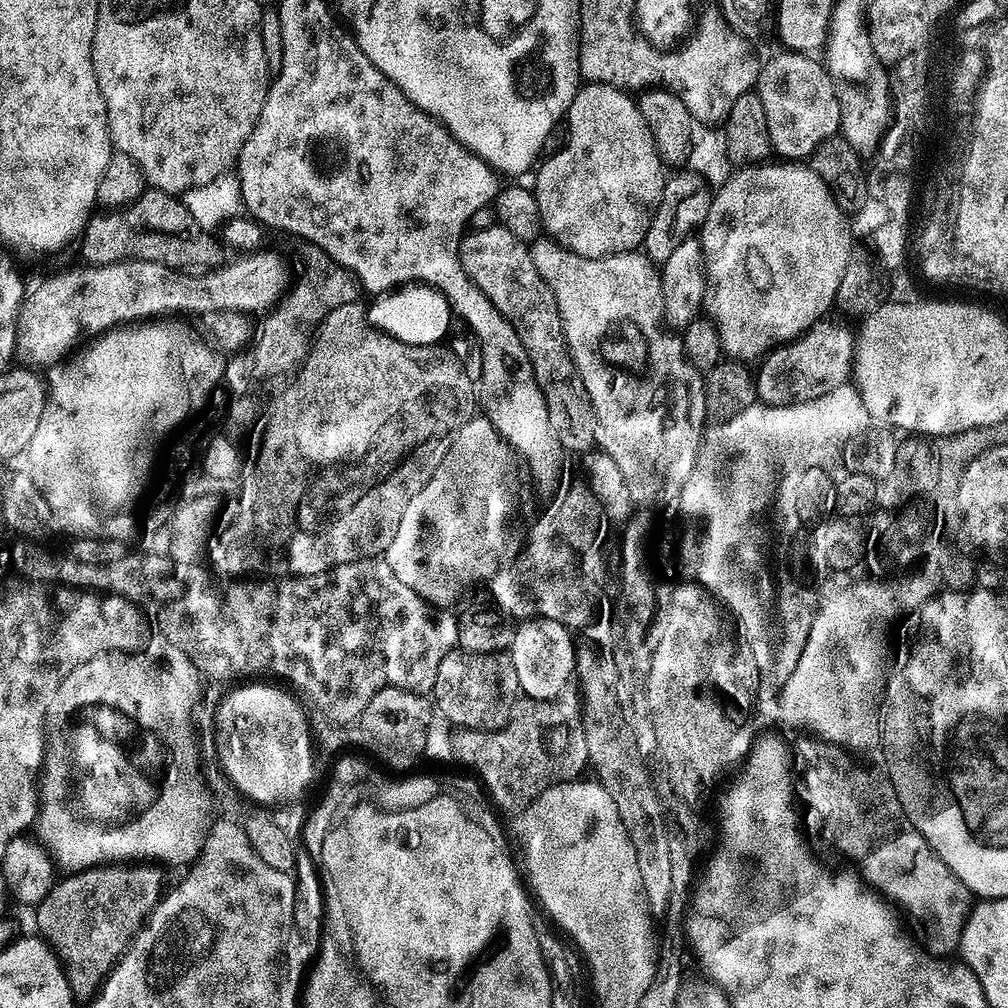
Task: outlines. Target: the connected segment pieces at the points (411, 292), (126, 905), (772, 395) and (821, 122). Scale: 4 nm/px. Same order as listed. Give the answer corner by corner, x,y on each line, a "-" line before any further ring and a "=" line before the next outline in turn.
413,282
397,287
391,292
377,295
376,300
366,308
366,319
374,328
387,333
407,345
430,345
441,343
454,321
454,313
448,299
429,284
=
101,866
99,868
88,868
85,872
75,872
65,875
63,877
65,880
57,879
55,883
53,883
51,890
46,894
46,898
42,898
42,902
35,905
34,912
36,912
37,928
35,931
39,933
44,943
53,949
58,959
60,959
60,964
64,968
66,978
70,982
73,1000
77,1002
83,1002
83,1000
85,1000
85,1002
91,1002
96,999
100,989
104,987
104,981
108,979
109,973
116,967
120,957
127,952
132,939
136,937
136,933
140,931
142,925
147,921
149,914
151,914
153,908
156,906
157,900
159,900
162,895
160,883
163,882
164,876
159,870
161,871
161,869
156,866
=
817,322
811,329
787,344
773,348
759,361
755,369
756,395
759,403
774,406
804,404
827,392
837,391
850,376
854,340
851,333
836,324
=
780,50
777,56
765,59
760,65
755,94
760,99
759,115
768,130
768,142
777,157
788,162
800,162
809,156
817,144
826,137
835,137
840,129
840,105
836,101
836,89
823,63
811,55
791,50

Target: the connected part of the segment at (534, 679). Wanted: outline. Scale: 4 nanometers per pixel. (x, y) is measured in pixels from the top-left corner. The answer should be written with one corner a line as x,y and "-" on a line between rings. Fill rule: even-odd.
539,618
521,620
515,629
510,655
521,693
529,700
556,700
559,692
574,680
578,644
572,641
573,633
565,624

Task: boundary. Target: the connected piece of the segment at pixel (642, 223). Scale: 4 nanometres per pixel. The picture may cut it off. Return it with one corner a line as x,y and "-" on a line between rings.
585,83
568,108
568,141
564,148
558,149
535,169
534,191
543,231
562,247
586,258
637,251
643,245
654,210
662,198
666,168
660,163
660,155
642,118
639,103
628,96
631,95
625,89
609,84

